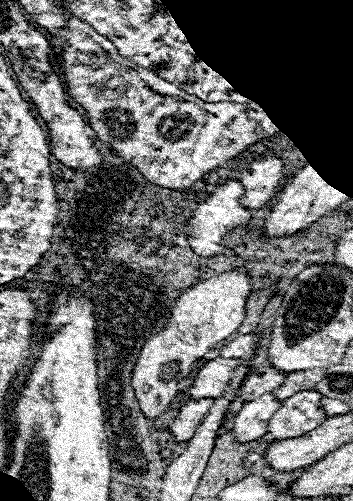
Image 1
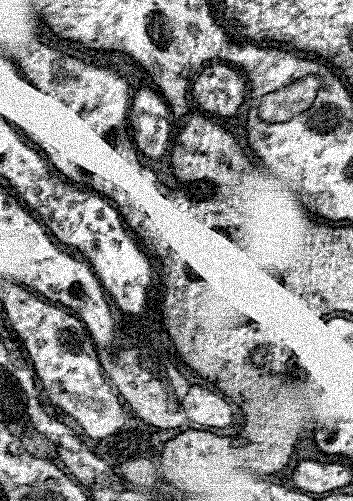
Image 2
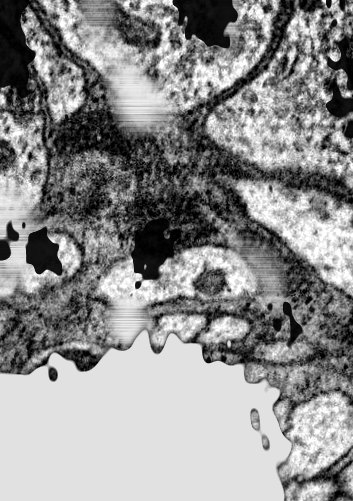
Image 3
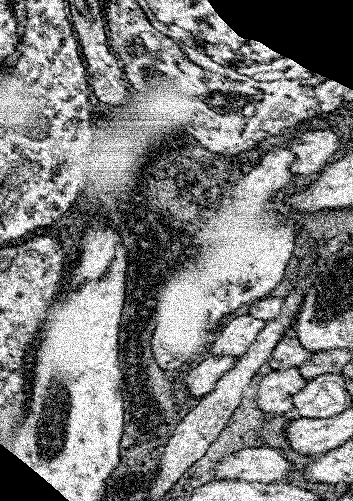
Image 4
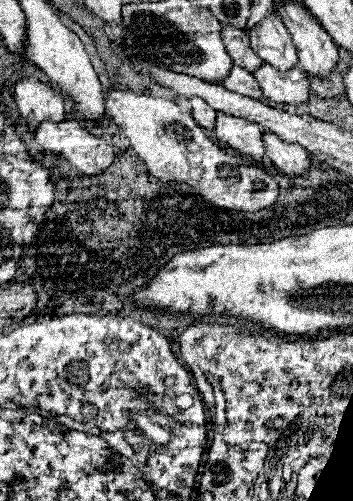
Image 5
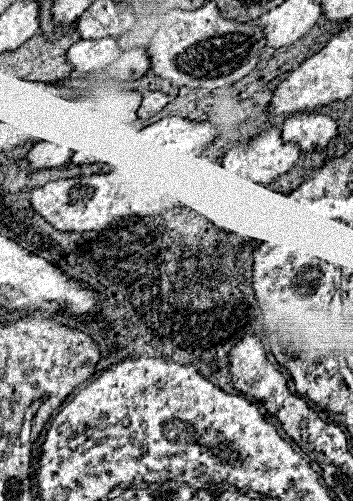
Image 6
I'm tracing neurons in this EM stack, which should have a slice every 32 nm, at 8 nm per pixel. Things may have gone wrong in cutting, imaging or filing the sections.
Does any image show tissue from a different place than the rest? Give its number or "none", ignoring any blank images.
2

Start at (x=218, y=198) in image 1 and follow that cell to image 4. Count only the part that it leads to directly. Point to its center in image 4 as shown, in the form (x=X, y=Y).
(x=252, y=192)

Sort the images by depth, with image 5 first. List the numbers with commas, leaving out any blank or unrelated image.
5, 4, 1, 6, 3

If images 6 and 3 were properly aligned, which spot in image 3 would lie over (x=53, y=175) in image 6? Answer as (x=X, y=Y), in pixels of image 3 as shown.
(x=231, y=305)

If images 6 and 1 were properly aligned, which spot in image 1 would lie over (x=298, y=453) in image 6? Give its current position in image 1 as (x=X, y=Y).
(x=8, y=71)

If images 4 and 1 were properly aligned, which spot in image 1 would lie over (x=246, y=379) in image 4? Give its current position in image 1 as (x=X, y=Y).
(x=220, y=419)

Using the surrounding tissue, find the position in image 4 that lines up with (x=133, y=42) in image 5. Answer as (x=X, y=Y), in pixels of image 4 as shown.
(x=347, y=256)

